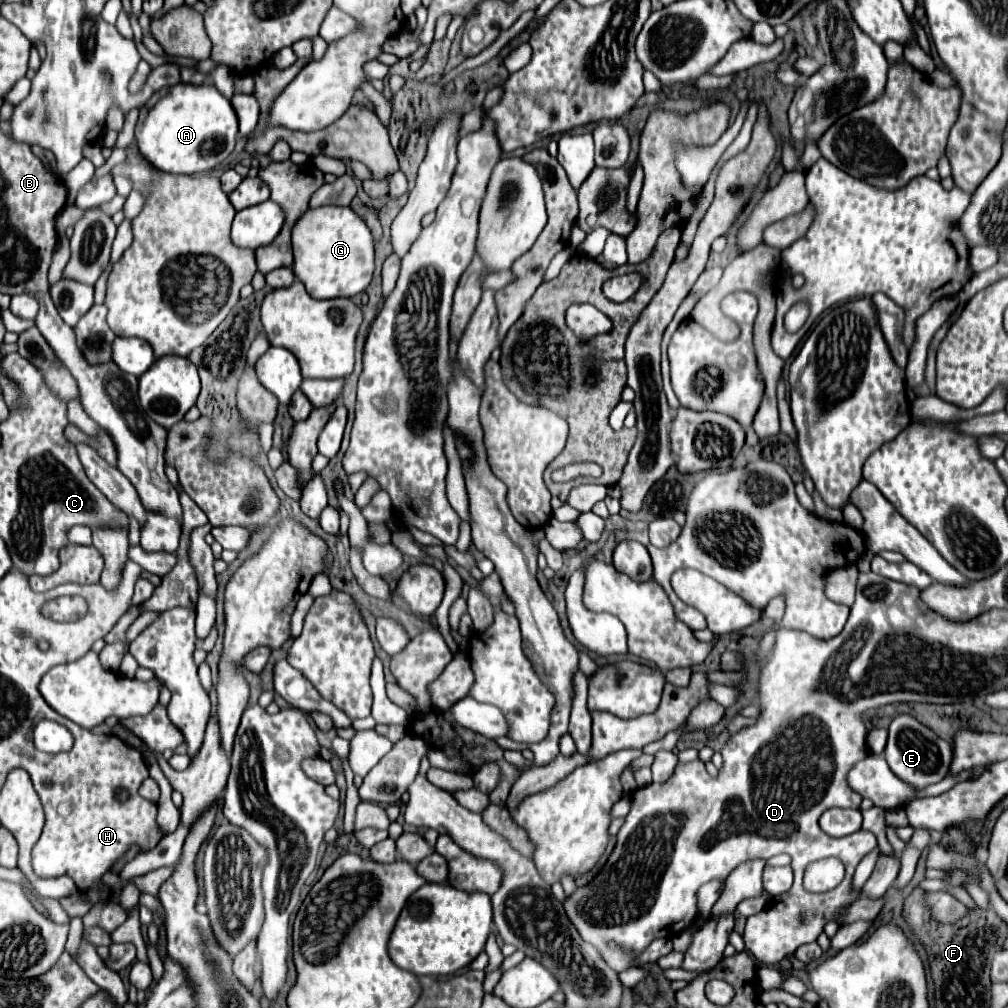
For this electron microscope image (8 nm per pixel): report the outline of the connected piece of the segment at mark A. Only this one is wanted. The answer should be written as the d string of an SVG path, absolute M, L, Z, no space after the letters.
M186 85L162 89L148 99L136 125L136 143L146 161L166 173L194 175L220 165L234 149L238 117L230 101L212 85Z

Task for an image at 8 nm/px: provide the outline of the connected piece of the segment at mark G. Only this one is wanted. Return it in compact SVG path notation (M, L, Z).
M350 207L308 209L292 227L294 275L314 299L354 297L364 291L374 273L374 239L366 223Z

